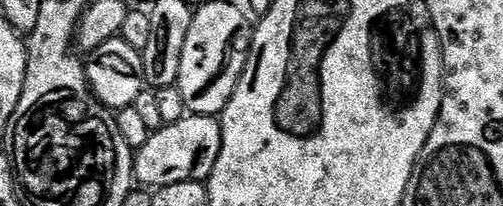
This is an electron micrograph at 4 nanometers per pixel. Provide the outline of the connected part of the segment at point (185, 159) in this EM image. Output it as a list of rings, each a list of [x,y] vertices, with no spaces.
[[[189,114],[186,117],[166,122],[152,131],[149,139],[136,147],[133,158],[133,174],[145,186],[160,188],[190,181],[201,162],[201,157],[210,150],[215,142],[215,122],[204,114]]]

